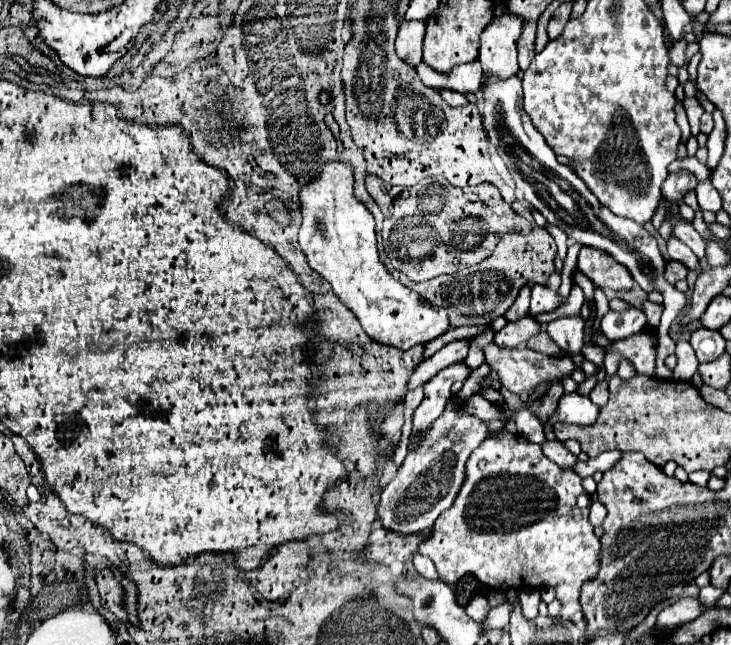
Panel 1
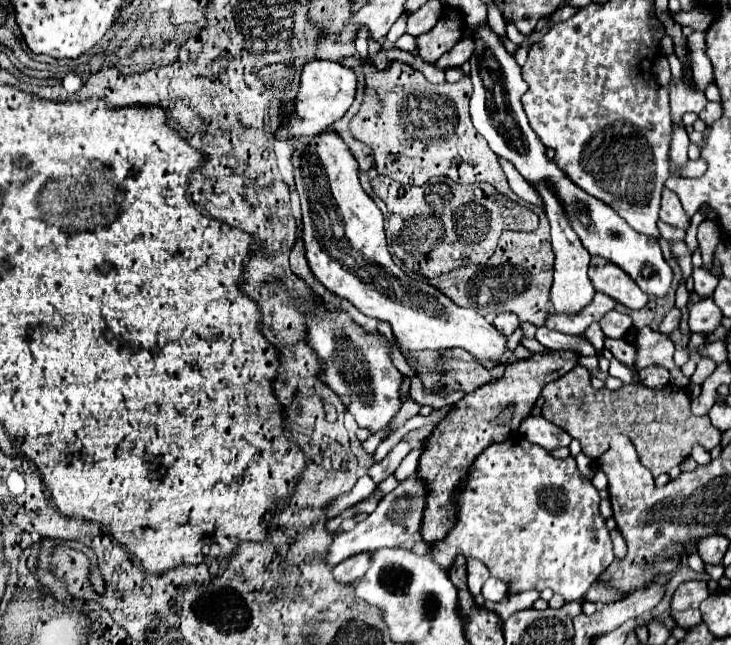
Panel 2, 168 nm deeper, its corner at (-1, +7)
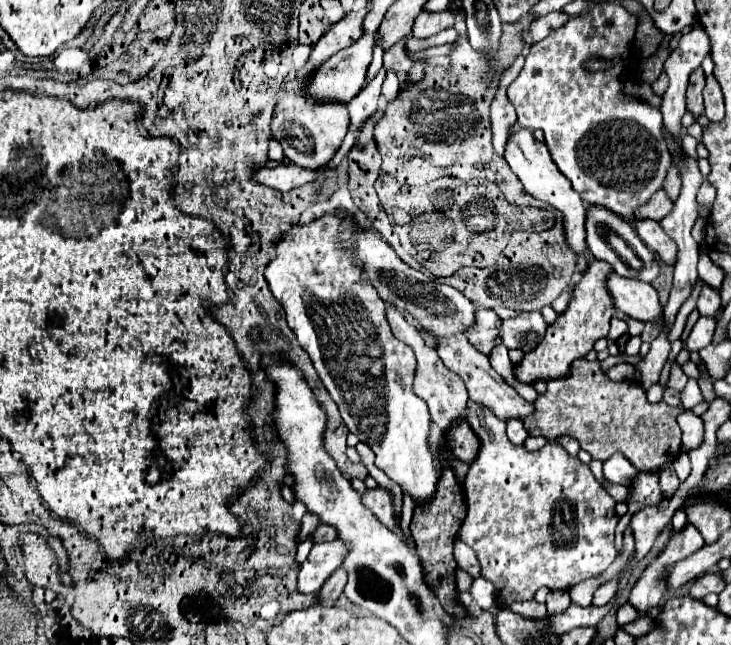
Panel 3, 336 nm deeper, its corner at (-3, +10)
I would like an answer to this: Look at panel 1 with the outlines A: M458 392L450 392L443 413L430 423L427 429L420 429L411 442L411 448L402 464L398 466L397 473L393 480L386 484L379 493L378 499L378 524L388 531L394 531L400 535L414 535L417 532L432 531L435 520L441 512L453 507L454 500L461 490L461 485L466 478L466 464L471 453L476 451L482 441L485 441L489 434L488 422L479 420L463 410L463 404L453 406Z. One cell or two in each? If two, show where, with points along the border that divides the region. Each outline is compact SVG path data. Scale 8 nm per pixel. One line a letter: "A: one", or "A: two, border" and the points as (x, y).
A: one

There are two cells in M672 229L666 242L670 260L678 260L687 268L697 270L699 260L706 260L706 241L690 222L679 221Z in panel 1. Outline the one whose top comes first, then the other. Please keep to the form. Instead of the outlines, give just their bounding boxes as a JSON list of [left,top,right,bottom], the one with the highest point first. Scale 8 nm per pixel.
[[672,221,706,262],[666,235,699,270]]

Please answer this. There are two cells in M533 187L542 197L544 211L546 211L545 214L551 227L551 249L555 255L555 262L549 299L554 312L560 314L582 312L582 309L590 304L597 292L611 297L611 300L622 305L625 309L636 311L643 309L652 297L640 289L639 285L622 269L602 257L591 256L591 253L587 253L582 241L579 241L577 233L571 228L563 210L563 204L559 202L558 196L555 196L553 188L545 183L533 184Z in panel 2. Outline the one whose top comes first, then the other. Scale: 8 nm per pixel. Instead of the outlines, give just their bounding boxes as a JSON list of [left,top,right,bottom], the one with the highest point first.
[[533,183,597,314],[588,256,652,311]]

